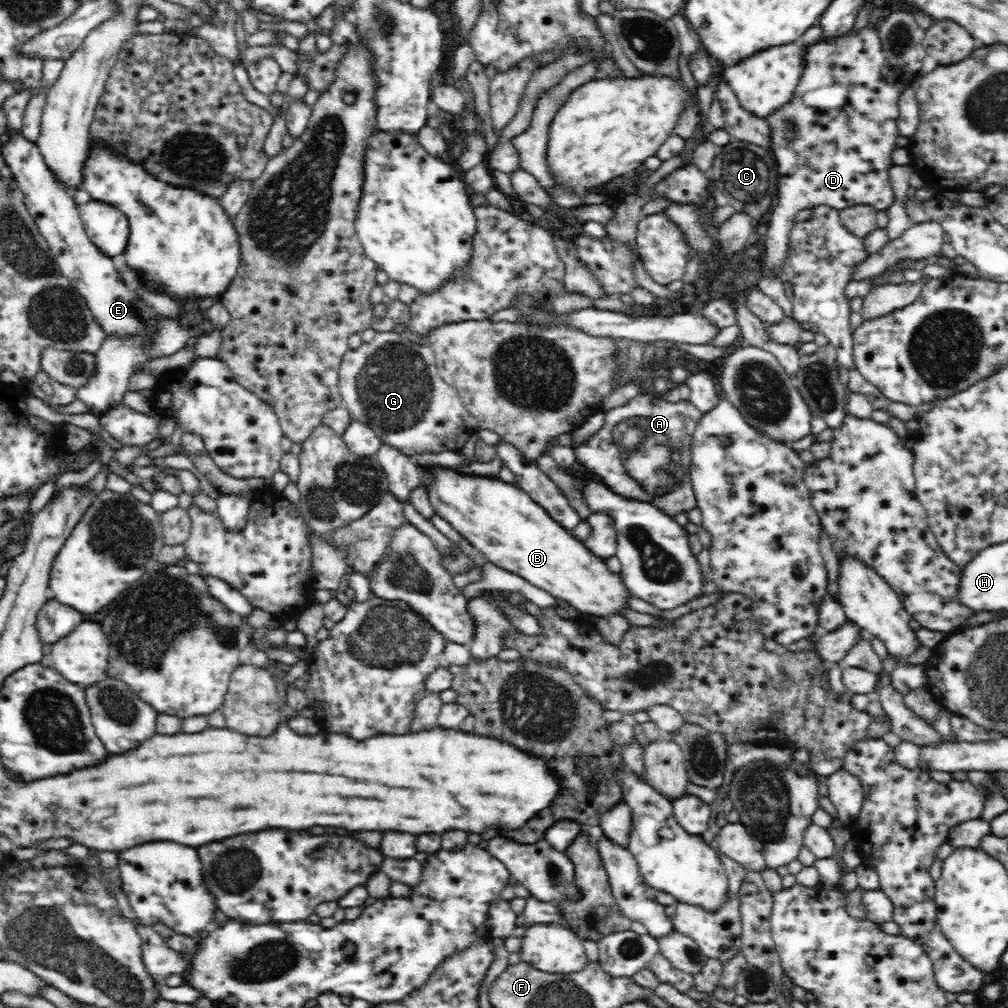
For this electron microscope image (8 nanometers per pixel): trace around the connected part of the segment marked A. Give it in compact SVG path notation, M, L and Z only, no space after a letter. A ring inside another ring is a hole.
M640 392L626 404L604 411L603 427L580 447L575 448L576 458L594 477L622 497L638 502L638 505L654 506L664 510L667 516L678 516L698 507L690 475L691 442L700 411L688 401L668 402L665 398L652 398Z

